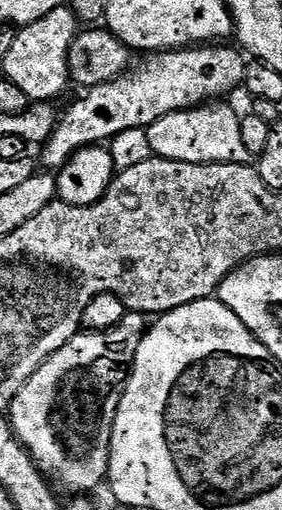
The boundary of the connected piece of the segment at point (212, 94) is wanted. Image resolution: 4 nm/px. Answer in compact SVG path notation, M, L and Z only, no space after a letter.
M211 41L205 45L183 47L176 51L163 51L149 56L147 63L135 66L121 75L118 79L108 81L104 85L89 88L82 96L61 114L58 126L54 128L49 139L46 140L42 151L43 168L60 169L68 162L77 151L86 147L105 144L125 130L147 129L154 122L173 111L189 111L191 108L201 108L207 101L214 101L217 95L226 95L243 86L246 77L247 60L237 46L231 47L222 41Z

